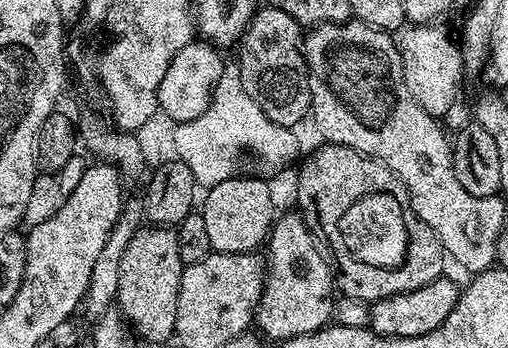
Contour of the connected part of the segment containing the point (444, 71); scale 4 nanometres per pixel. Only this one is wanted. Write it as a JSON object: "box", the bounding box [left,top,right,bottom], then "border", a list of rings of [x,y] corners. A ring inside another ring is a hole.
{"box":[400,24,461,119],"border":[[[413,24],[400,35],[401,71],[407,84],[407,92],[432,118],[444,119],[448,110],[459,100],[457,89],[461,86],[461,47],[449,39],[441,24]],[[406,33],[406,34],[405,34]],[[405,34],[405,35],[404,35]]]}

